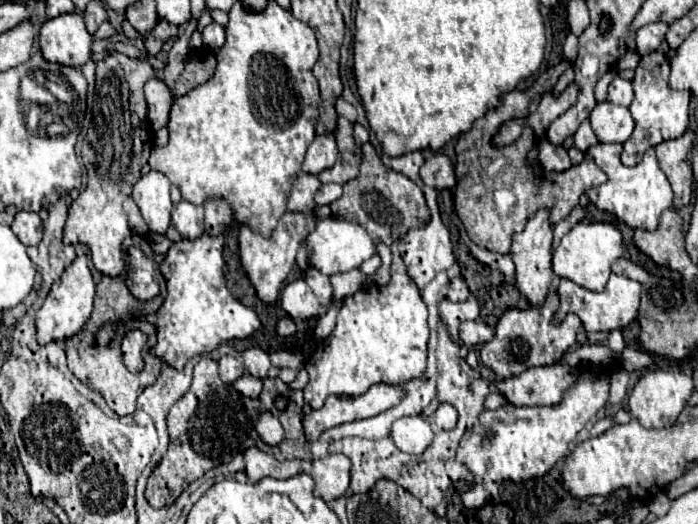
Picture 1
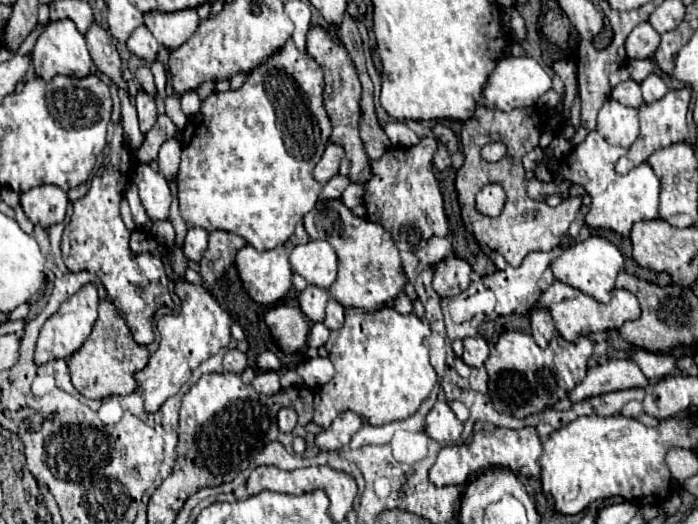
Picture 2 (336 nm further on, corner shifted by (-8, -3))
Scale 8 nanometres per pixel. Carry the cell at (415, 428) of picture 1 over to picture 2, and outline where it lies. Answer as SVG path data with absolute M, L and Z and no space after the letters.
M437 399L437 403L427 415L425 433L435 441L453 443L461 437L461 431L463 431L463 423L455 417L449 403L445 399Z

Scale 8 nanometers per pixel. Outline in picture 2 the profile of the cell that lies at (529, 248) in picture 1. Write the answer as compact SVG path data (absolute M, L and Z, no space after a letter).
M539 309L539 311L533 311L529 319L533 329L533 339L541 349L545 349L545 345L549 345L549 341L555 337L555 323L551 313L547 309Z

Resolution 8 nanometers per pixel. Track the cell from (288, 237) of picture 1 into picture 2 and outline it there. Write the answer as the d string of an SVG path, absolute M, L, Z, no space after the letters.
M247 245L237 253L235 265L245 291L259 305L273 305L291 289L293 273L285 245L263 253Z

